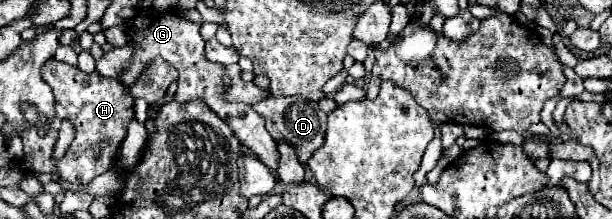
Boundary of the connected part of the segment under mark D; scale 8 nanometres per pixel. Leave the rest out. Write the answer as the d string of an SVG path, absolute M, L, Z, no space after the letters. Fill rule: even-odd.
M266 97L258 103L252 105L252 109L256 109L264 119L266 119L266 127L272 133L274 139L280 139L284 143L290 143L300 159L300 163L306 163L308 157L324 143L324 131L326 131L326 113L318 107L318 103L314 101L302 101L292 97L292 103L288 105L286 97Z

